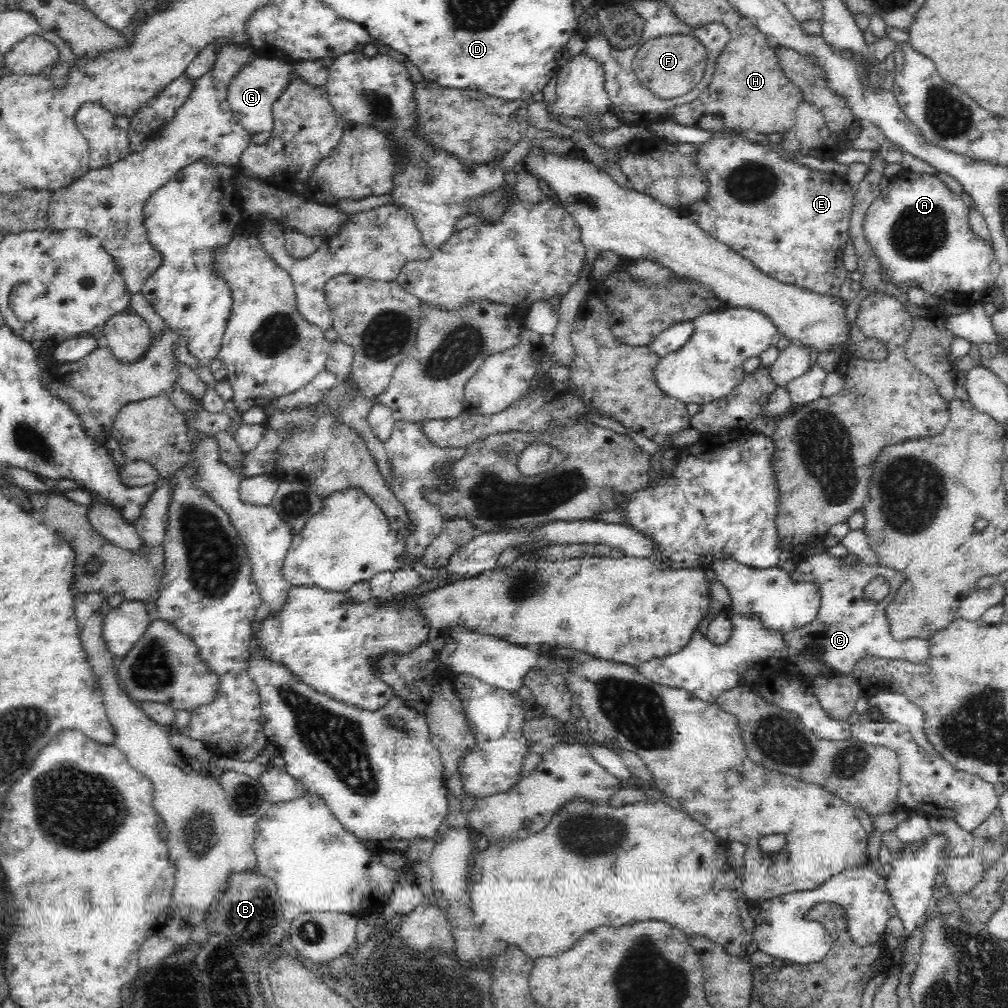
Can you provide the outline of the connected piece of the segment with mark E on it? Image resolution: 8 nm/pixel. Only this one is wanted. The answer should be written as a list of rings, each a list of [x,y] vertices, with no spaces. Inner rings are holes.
[[[722,129],[718,133],[712,133],[712,138],[706,144],[699,145],[695,156],[692,157],[695,159],[695,166],[698,166],[699,170],[702,170],[703,174],[706,175],[708,189],[704,200],[700,200],[696,204],[689,206],[691,213],[689,220],[692,220],[704,233],[713,237],[717,242],[726,244],[734,252],[750,260],[753,266],[758,268],[758,271],[764,275],[770,276],[780,283],[796,285],[798,288],[805,288],[810,292],[815,292],[822,296],[838,297],[840,288],[842,288],[847,277],[851,274],[844,266],[842,255],[849,241],[849,226],[854,210],[855,188],[849,186],[843,175],[835,175],[834,173],[811,169],[798,161],[797,158],[794,158],[794,156],[782,156],[770,144],[766,144],[764,147],[758,142],[751,142],[746,138],[736,137],[732,135],[732,132],[734,131]]]

